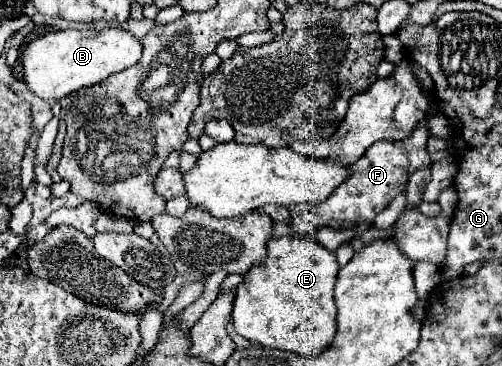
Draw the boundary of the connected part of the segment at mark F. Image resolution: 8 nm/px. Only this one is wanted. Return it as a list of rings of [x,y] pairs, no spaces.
[[[426,119],[420,121],[412,137],[404,141],[380,141],[372,145],[360,161],[348,167],[348,179],[334,189],[334,193],[320,205],[298,203],[290,205],[290,227],[296,235],[308,237],[314,235],[316,229],[330,225],[332,221],[354,221],[354,223],[372,223],[380,211],[384,211],[398,195],[406,191],[408,179],[416,169],[426,169],[432,165],[432,159],[426,151],[428,129]]]

